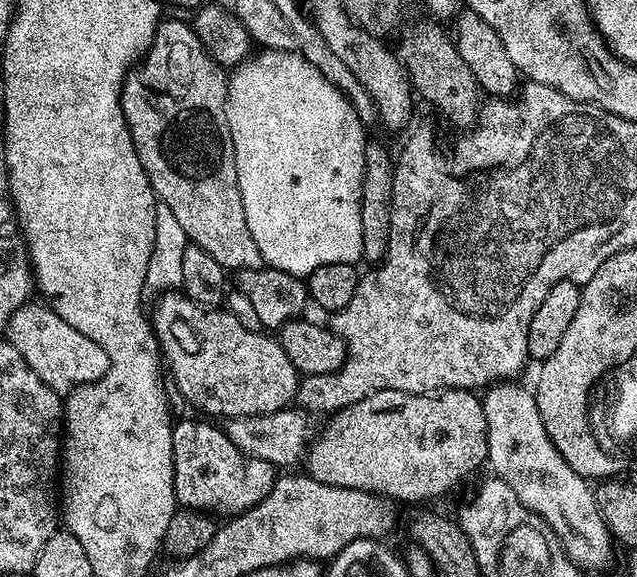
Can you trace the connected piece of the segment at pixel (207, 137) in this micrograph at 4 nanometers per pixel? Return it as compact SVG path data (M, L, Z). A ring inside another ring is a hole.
M166 18L154 31L144 62L135 64L122 81L122 117L130 128L140 166L148 174L155 197L172 210L189 243L200 246L227 270L260 268L264 261L260 250L256 250L256 242L252 242L252 230L246 225L236 178L236 158L226 113L227 83L227 69L211 58L193 27L187 21L185 24L182 20Z

